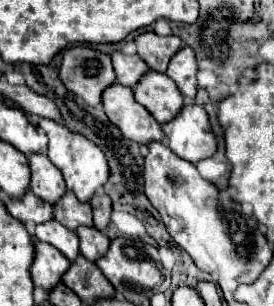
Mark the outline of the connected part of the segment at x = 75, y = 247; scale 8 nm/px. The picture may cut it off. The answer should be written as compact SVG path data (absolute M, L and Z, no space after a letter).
M50 220L46 224L38 224L34 230L34 236L40 242L48 242L54 248L58 248L70 262L74 262L80 254L80 240L76 232L70 232L68 228L64 228L62 224L58 224L56 220Z

